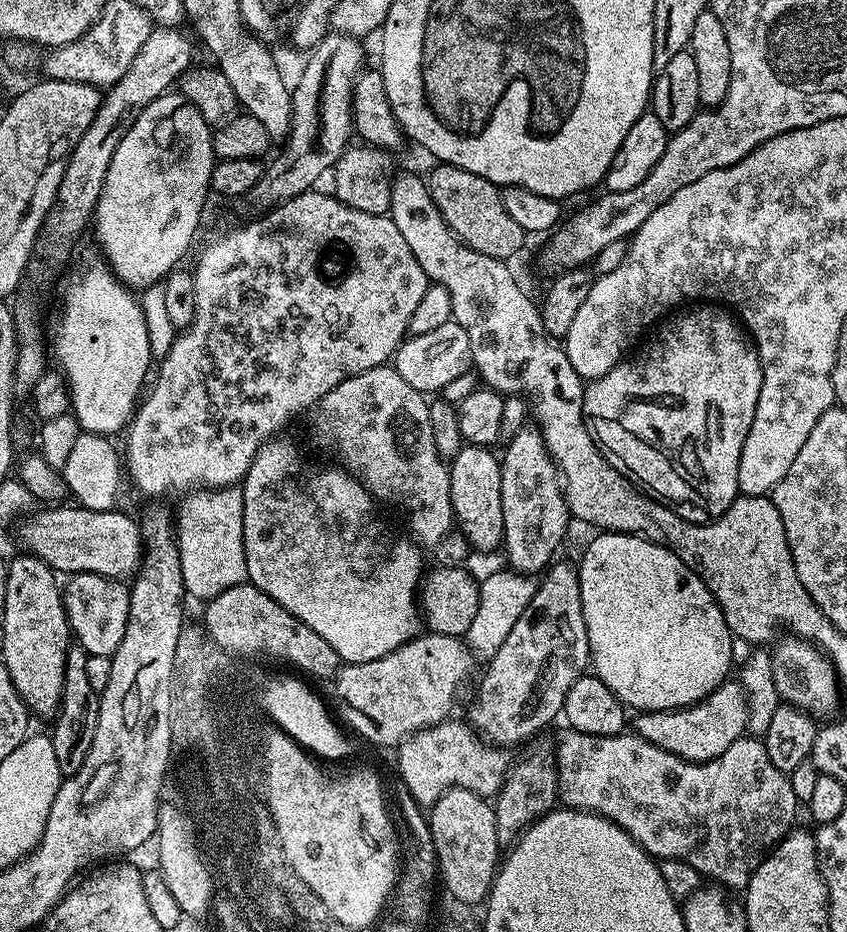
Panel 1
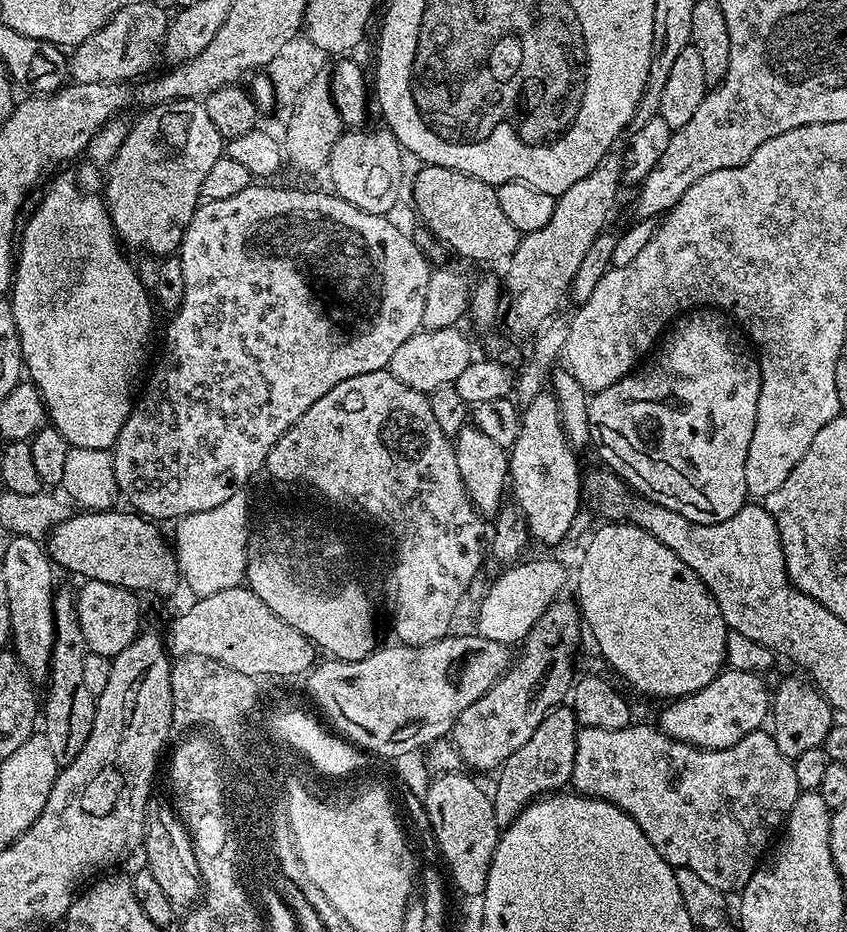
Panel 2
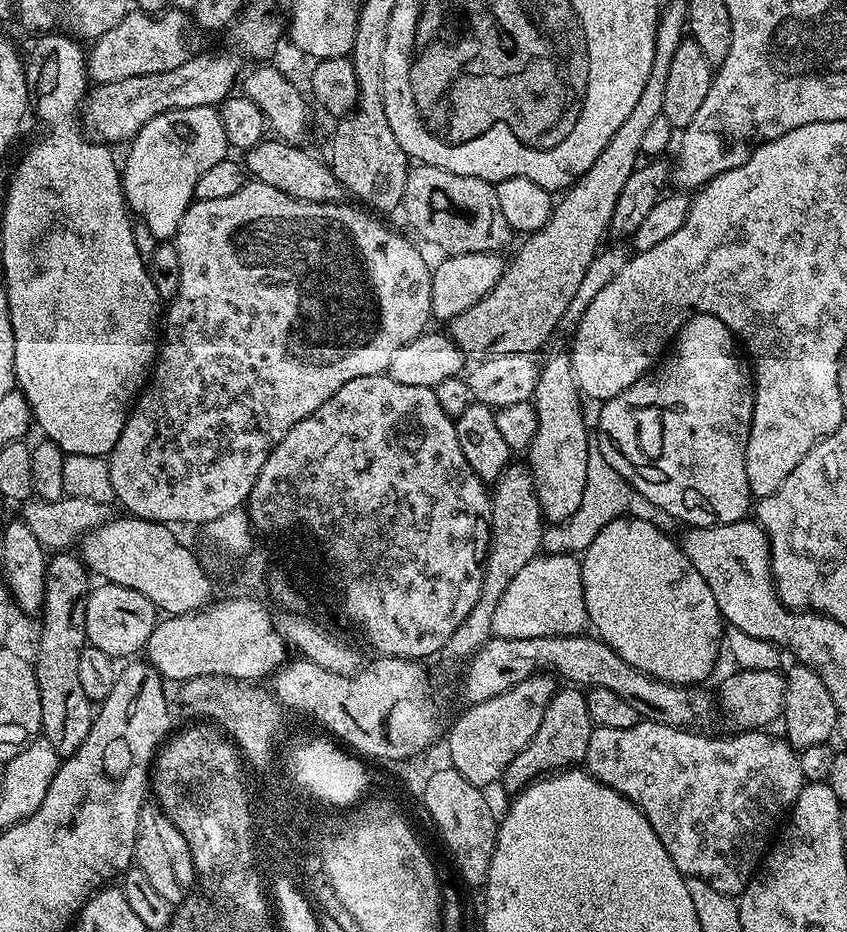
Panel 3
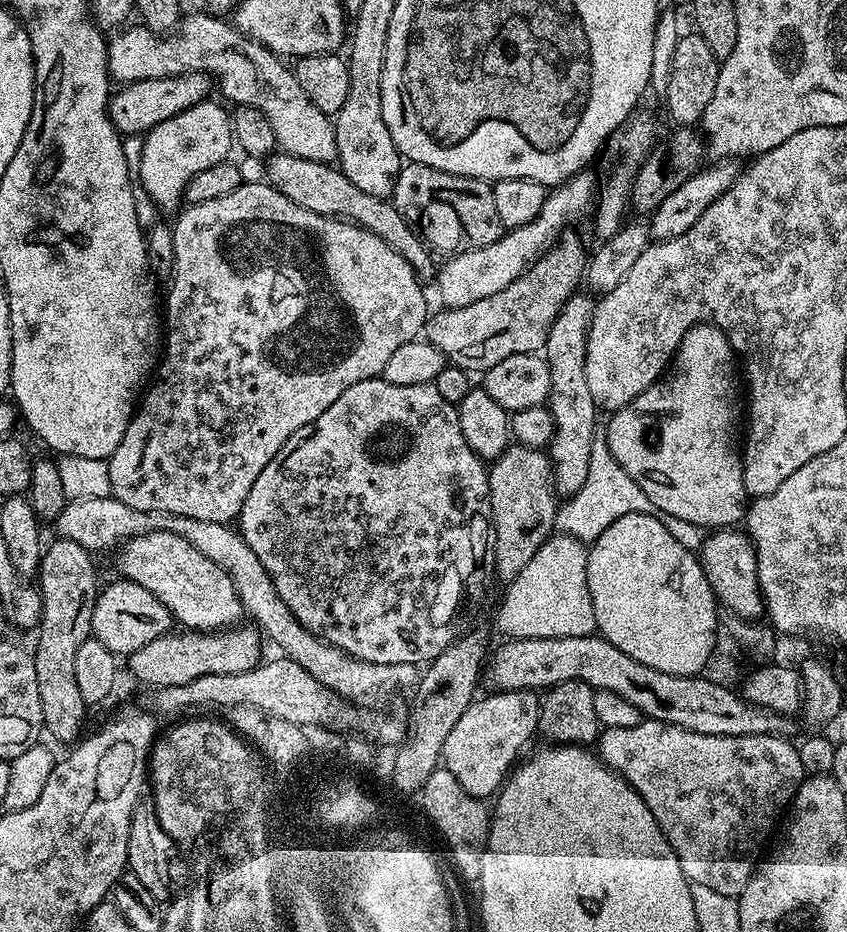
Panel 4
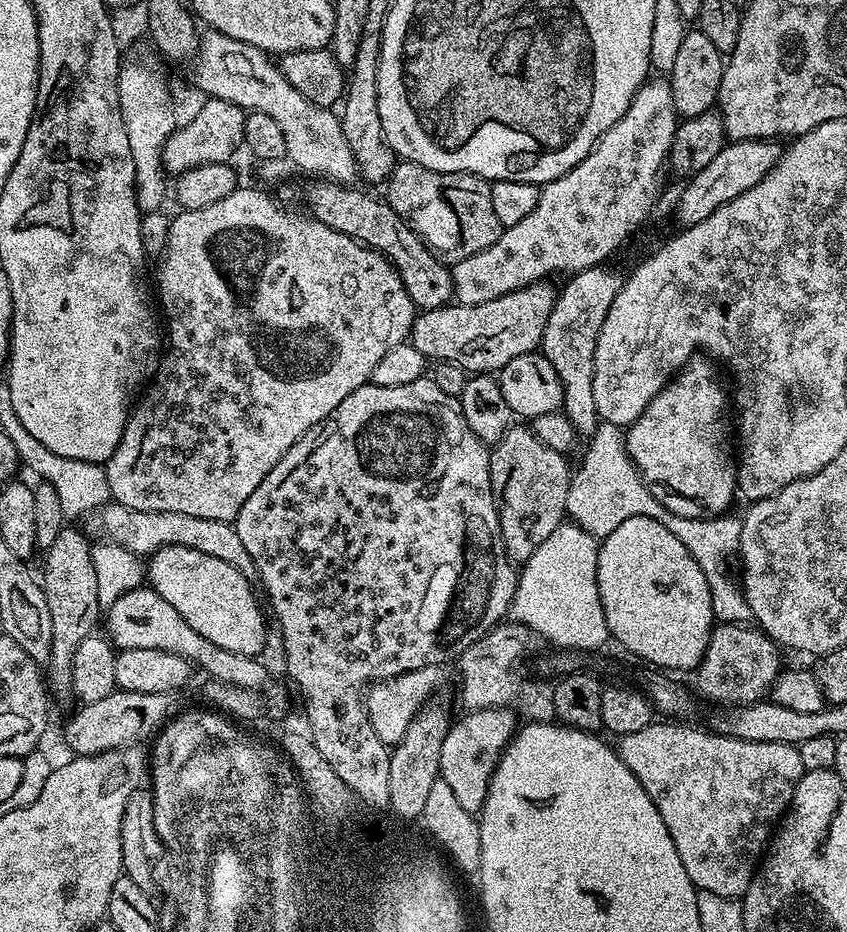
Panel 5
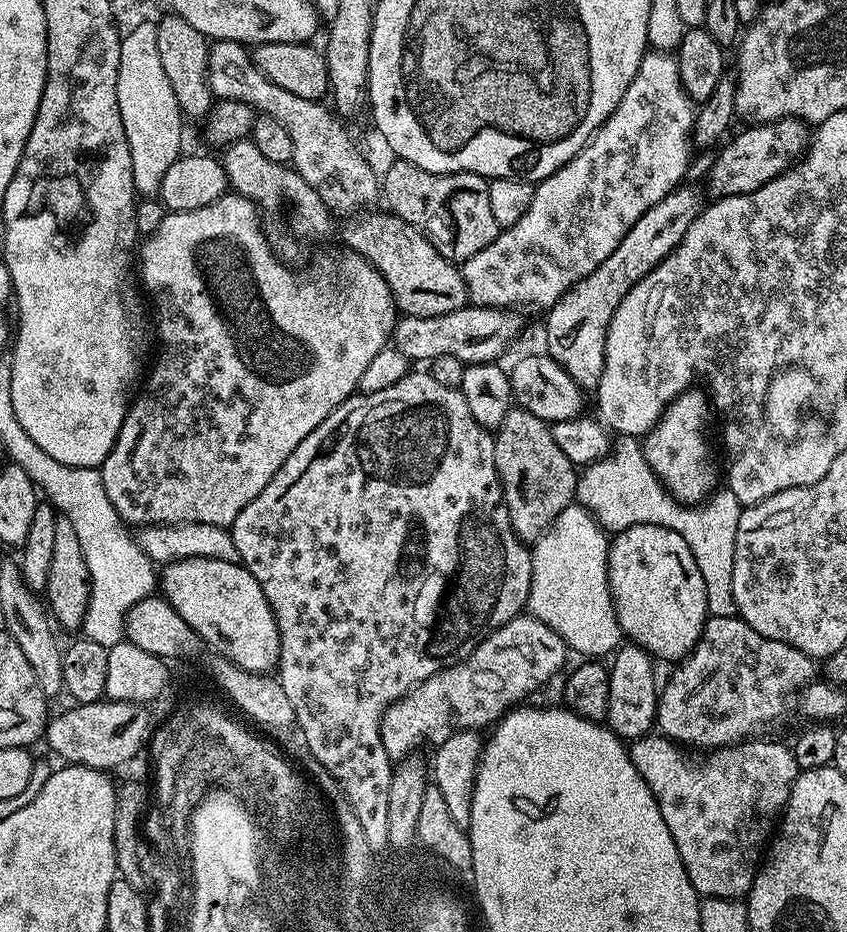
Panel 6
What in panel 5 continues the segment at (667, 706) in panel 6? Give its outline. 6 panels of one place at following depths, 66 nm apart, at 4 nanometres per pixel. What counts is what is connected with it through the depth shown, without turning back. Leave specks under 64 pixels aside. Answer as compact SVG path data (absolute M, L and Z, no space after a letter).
M717 623L712 629L712 637L706 646L706 654L700 659L700 665L694 670L696 676L696 692L704 700L713 700L716 706L739 706L754 704L769 695L772 684L782 671L780 664L781 649L775 640L765 636L756 626L743 624Z

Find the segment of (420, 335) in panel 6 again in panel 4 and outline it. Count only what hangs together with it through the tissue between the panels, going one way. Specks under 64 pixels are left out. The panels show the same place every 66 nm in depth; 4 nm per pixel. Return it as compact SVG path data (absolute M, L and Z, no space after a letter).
M565 231L547 252L543 252L522 275L514 278L506 290L498 290L498 294L482 298L482 302L470 302L470 306L433 311L426 325L427 342L441 352L449 365L463 368L469 374L483 374L498 366L502 358L510 358L510 354L539 353L548 340L554 318L558 318L568 299L577 295L579 288L576 287L581 287L585 279L586 251L583 242L572 232L575 231Z

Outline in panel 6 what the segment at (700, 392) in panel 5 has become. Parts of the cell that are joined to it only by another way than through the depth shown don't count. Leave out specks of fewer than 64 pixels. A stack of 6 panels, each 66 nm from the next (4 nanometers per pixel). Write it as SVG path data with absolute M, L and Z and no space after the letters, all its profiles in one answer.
M689 390L677 396L664 413L660 415L660 421L652 427L651 432L643 437L642 447L644 449L644 457L646 462L654 470L654 474L658 479L668 487L668 491L672 493L675 500L682 501L683 504L697 505L703 504L713 492L717 491L718 484L716 479L721 479L722 472L716 469L714 461L708 457L708 440L704 437L704 431L708 428L708 408L710 412L710 400L703 391Z

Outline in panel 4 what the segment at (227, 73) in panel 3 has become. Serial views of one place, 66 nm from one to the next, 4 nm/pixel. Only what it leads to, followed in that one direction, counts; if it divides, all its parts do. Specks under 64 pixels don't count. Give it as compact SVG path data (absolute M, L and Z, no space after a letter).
M188 72L184 76L170 78L136 80L133 84L117 87L120 89L111 93L108 117L112 119L117 132L125 137L147 134L154 126L158 126L158 122L166 122L166 118L209 99L208 84L210 85L209 77L203 72Z

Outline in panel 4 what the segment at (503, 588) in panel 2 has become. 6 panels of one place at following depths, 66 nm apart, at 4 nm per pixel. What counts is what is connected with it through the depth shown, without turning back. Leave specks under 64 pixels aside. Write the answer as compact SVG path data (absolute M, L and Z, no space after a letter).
M553 535L530 558L522 574L507 585L504 601L496 624L505 637L514 640L526 638L582 638L596 632L594 602L586 586L588 548L569 536Z

